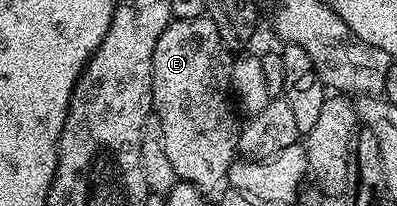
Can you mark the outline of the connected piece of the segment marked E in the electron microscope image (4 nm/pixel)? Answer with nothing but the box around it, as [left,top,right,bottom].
[152,17,238,189]

